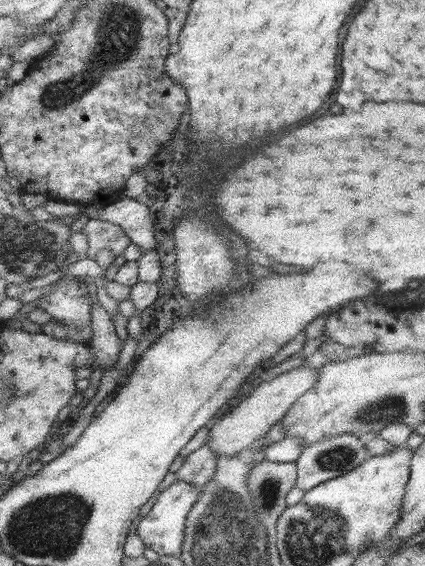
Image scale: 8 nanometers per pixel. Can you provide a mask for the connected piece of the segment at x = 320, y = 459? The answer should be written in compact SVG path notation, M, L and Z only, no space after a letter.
M356 433L327 436L325 440L320 440L317 444L309 446L298 460L300 478L297 484L308 492L322 483L327 483L328 480L340 478L340 476L360 468L366 460L372 459L373 456L371 449L367 446L367 439L360 438Z

